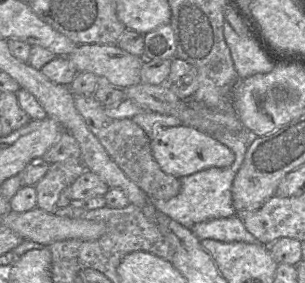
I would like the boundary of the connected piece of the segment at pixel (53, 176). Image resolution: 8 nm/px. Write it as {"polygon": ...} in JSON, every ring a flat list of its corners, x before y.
{"polygon":[[82,162,50,164,48,172,34,186,37,192,37,207,48,213,55,212,60,193,68,188,85,170]]}

